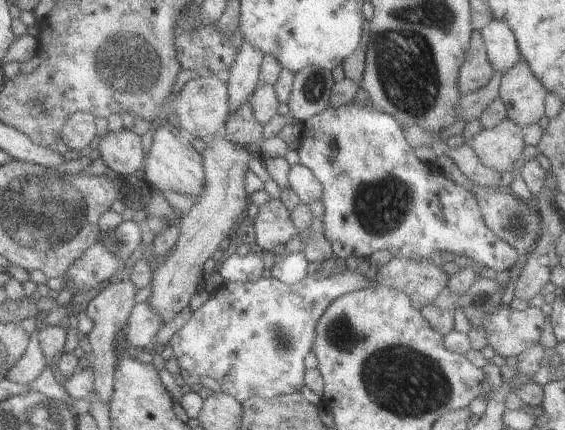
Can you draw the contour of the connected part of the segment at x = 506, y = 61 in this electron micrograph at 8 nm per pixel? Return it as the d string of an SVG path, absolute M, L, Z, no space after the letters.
M492 18L478 31L493 71L506 72L520 60L513 32L503 20Z

